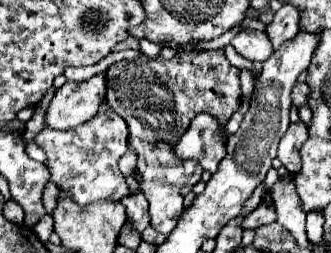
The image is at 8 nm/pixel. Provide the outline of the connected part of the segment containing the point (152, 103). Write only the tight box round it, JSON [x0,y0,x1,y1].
[106,50,240,236]

